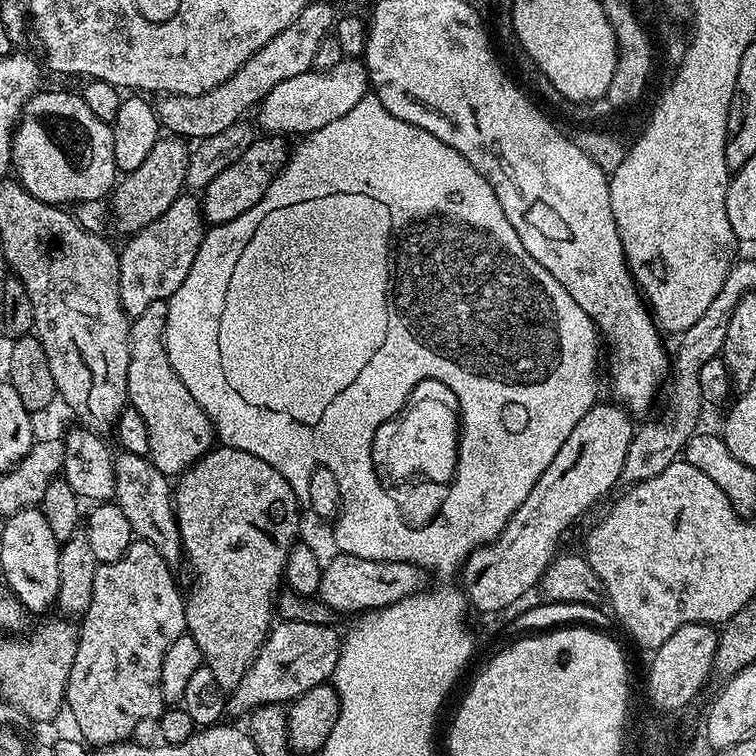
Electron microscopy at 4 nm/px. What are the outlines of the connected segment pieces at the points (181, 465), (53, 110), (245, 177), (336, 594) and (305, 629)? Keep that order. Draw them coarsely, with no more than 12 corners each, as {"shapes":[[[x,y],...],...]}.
{"shapes":[[[168,301],[131,321],[128,404],[176,478],[217,434],[164,349]],[[83,95],[28,97],[15,179],[47,204],[104,200],[111,124]],[[280,134],[253,139],[203,188],[209,225],[246,214],[287,164]],[[345,552],[323,565],[319,599],[337,614],[425,591],[425,569]],[[273,623],[226,700],[287,705],[338,666],[333,625]]]}

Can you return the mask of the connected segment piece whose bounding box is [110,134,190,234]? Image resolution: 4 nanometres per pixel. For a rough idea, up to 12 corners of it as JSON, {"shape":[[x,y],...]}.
{"shape":[[165,135],[110,196],[114,228],[141,232],[185,191],[190,148]]}

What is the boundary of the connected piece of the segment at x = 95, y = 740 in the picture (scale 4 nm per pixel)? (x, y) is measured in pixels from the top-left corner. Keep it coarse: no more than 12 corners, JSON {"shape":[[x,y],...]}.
{"shape":[[99,565],[67,711],[89,745],[159,721],[185,635],[173,565]]}

